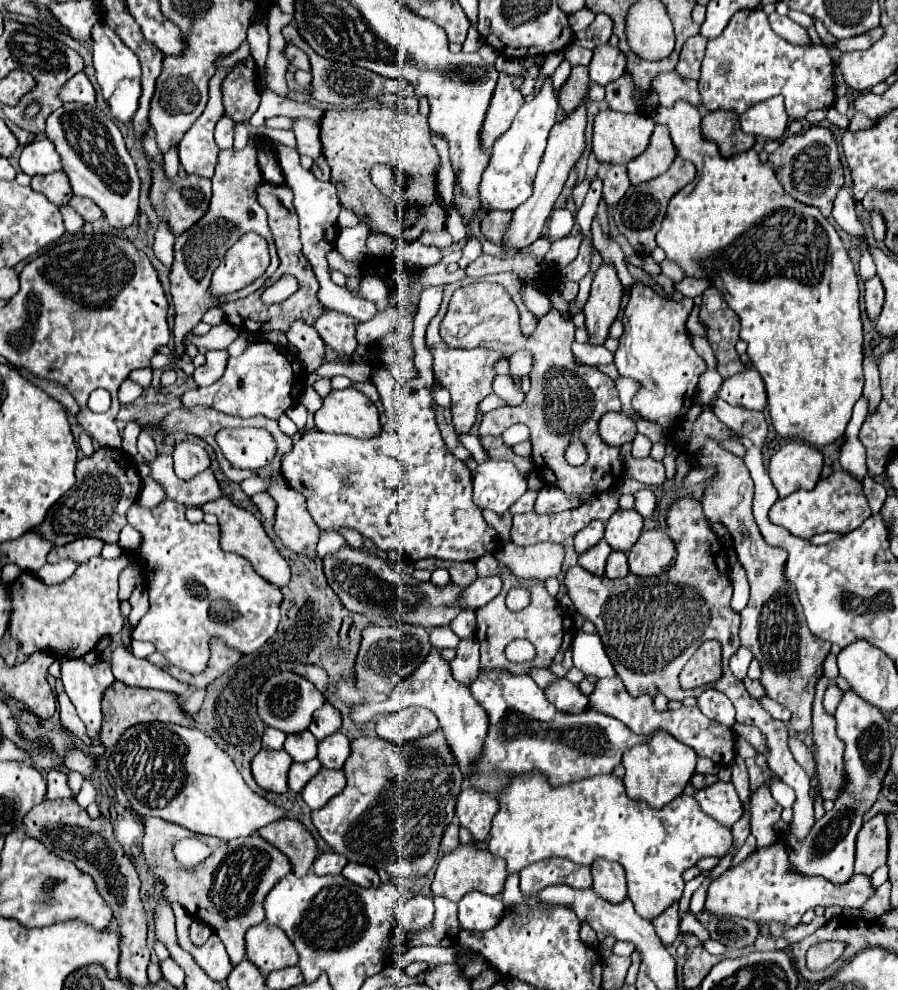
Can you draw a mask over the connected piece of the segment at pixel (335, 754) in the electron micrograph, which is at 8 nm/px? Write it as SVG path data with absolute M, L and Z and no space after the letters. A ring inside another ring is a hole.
M335 732L333 736L327 736L319 742L319 754L323 768L343 768L345 760L351 754L351 742L341 732Z

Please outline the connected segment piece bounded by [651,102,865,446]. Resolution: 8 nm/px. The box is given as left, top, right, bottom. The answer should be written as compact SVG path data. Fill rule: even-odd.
M677 102L673 108L657 108L657 112L651 116L655 122L663 122L669 126L671 132L671 140L677 148L677 154L689 162L695 164L695 168L699 170L699 180L695 182L695 186L685 192L681 190L677 196L673 196L669 208L667 208L667 216L663 220L661 230L657 232L657 244L663 248L665 256L669 260L673 260L675 264L679 264L679 268L693 278L709 278L711 286L715 286L717 290L729 294L725 296L729 308L739 316L741 320L741 340L747 342L747 356L749 357L749 366L755 368L767 388L767 408L771 414L771 422L773 428L783 436L783 438L793 438L793 440L803 440L809 442L813 446L825 446L835 442L837 438L843 436L847 422L851 418L851 410L853 404L861 398L861 390L863 390L863 323L861 312L859 312L859 286L857 286L857 274L855 268L849 260L849 254L837 234L837 230L829 224L829 220L815 208L815 206L807 206L797 202L795 198L791 198L783 186L779 184L777 176L773 174L773 168L769 168L769 164L759 160L759 154L755 150L747 150L729 158L723 158L719 154L717 144L713 144L711 140L705 140L701 136L701 114L697 108L693 108L691 104L685 102Z

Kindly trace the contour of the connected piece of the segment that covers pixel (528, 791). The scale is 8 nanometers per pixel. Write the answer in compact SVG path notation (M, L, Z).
M533 772L529 776L513 780L513 784L509 784L509 788L505 788L505 792L497 796L497 800L501 808L495 814L491 826L489 852L493 856L501 856L507 862L507 874L519 874L523 868L547 858L569 858L571 862L581 866L591 866L591 862L597 858L615 860L623 864L627 872L629 898L635 904L635 912L645 920L661 916L671 904L679 902L685 886L681 872L685 868L691 868L703 856L723 856L733 840L731 830L721 828L721 824L705 816L691 796L681 794L663 810L651 810L643 802L629 800L623 782L613 774L595 776L551 790L547 780L541 774Z

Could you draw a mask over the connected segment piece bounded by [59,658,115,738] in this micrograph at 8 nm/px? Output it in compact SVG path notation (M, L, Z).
M79 658L79 660L59 660L59 662L63 666L63 676L61 676L63 690L71 698L73 706L77 708L79 718L85 722L87 736L93 738L101 730L101 702L103 702L103 696L105 696L107 688L115 682L113 674L111 674L111 668L109 668L109 662L103 660L103 658L99 658L95 662L95 666L89 666L83 658Z

